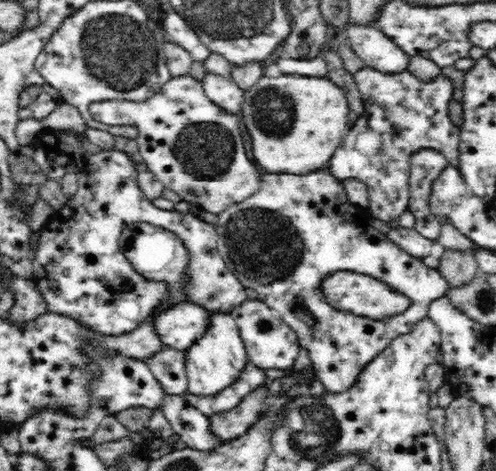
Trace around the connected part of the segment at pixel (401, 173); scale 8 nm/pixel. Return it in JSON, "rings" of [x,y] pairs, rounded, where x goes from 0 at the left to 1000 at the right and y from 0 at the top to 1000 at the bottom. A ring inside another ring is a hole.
{"rings":[[[732,142],[714,157],[714,172],[726,191],[732,217],[732,240],[714,259],[700,289],[688,297],[683,314],[671,325],[657,355],[683,384],[728,384],[744,408],[746,433],[742,452],[748,461],[784,471],[802,465],[823,437],[825,408],[825,352],[829,331],[849,316],[885,321],[905,348],[925,357],[927,276],[905,251],[905,217],[915,208],[913,176],[891,157],[869,174],[853,174],[831,153],[776,155],[744,142]]]}

